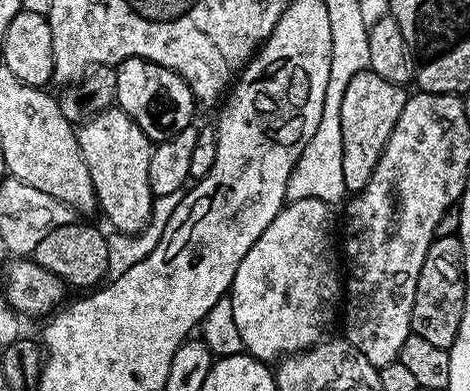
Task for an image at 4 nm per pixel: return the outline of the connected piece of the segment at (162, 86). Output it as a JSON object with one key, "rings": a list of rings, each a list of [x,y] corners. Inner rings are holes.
{"rings":[[[124,59],[116,67],[117,106],[157,145],[176,137],[176,133],[195,122],[196,104],[189,85],[172,69],[147,59]]]}

